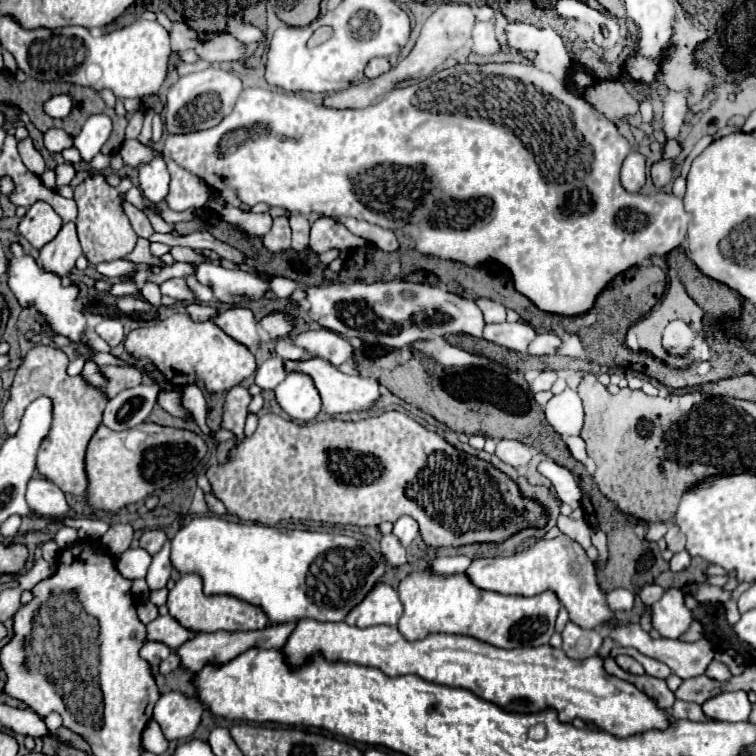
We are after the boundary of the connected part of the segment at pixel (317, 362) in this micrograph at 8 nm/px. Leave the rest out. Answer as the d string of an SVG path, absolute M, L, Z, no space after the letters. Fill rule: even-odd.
M310 356L308 360L284 360L284 370L286 372L302 372L302 374L310 376L314 386L316 386L316 390L322 396L322 408L332 416L370 408L380 396L376 380L370 380L370 378L364 378L364 376L344 374L334 364L330 364L328 360L324 360L320 356Z

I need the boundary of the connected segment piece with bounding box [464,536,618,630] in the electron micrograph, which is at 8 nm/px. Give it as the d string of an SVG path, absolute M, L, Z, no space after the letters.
M568 536L540 540L510 558L476 558L464 574L472 580L474 586L500 594L534 596L544 590L552 590L568 610L570 620L586 630L604 630L604 626L612 628L618 624L614 612L608 608L608 602L596 584L596 568L592 560L586 556L584 548Z

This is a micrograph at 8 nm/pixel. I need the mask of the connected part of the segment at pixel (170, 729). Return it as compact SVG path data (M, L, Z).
M182 692L162 694L154 706L154 720L168 740L180 740L194 734L200 724L202 704Z

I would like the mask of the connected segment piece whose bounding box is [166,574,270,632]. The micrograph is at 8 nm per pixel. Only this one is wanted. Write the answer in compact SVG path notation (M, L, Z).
M182 574L176 586L168 594L166 602L170 616L174 616L182 626L192 628L196 632L216 632L216 630L254 630L268 626L268 616L260 606L254 606L250 602L244 602L236 596L228 594L214 594L206 596L202 592L202 578L198 574Z

